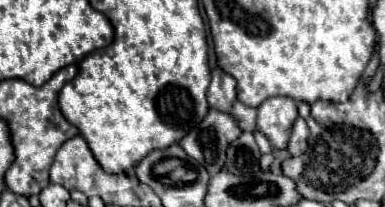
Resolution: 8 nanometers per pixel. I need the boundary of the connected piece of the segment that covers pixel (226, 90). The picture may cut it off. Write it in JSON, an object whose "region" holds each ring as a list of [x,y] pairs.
{"region":[[[216,66],[212,70],[212,82],[208,86],[208,104],[222,112],[230,112],[234,100],[236,100],[236,80]]]}

